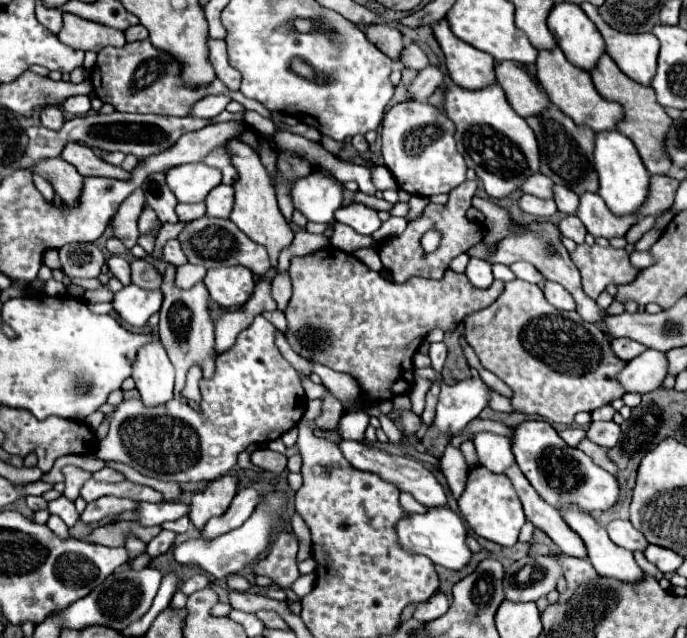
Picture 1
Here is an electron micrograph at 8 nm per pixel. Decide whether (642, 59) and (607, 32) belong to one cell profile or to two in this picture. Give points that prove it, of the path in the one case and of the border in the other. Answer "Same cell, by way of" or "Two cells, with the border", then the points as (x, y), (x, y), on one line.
Same cell, by way of (629, 42)

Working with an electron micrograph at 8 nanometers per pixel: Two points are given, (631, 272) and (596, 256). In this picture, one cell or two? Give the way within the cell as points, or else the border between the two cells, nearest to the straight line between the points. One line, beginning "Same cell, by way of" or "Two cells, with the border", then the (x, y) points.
Same cell, by way of (612, 270)

